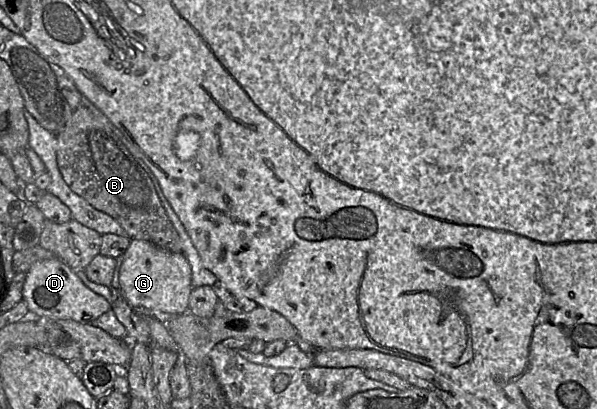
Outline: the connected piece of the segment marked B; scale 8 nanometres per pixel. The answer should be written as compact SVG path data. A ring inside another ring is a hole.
M83 98L65 127L57 134L56 161L69 188L95 209L114 218L130 239L140 239L174 253L182 253L181 240L166 215L144 162L111 135L111 122Z

